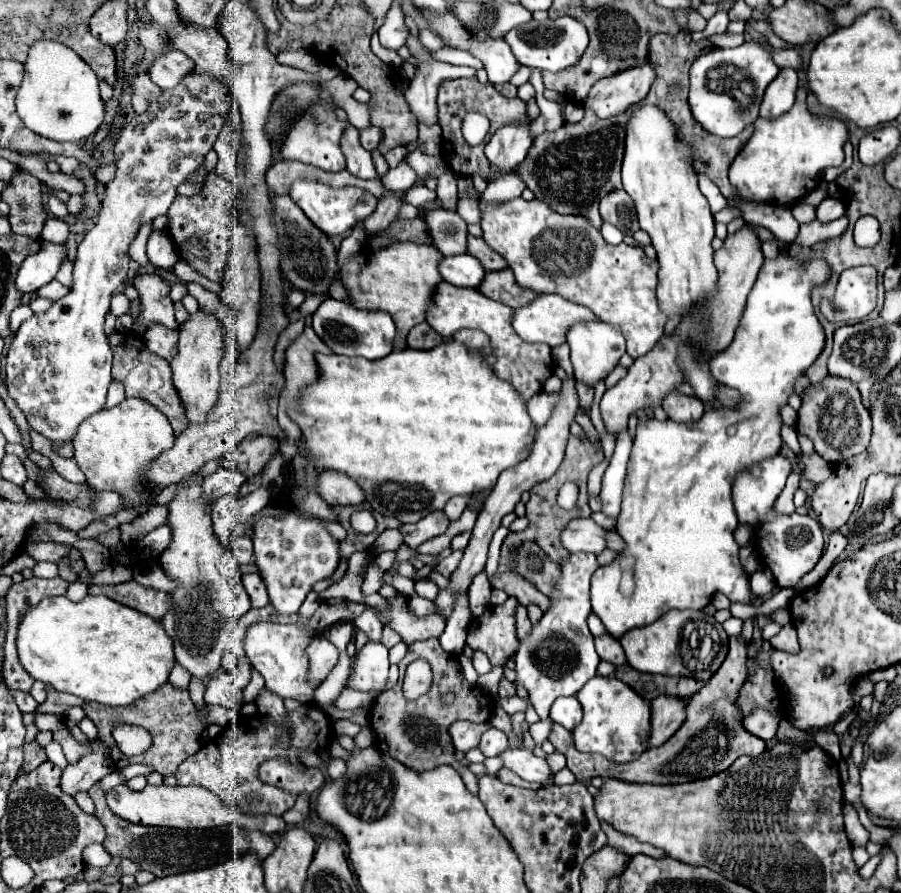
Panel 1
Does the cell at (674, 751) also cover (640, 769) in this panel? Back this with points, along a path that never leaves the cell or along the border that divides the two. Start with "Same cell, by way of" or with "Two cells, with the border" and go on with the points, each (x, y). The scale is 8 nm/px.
Same cell, by way of (657, 761)

